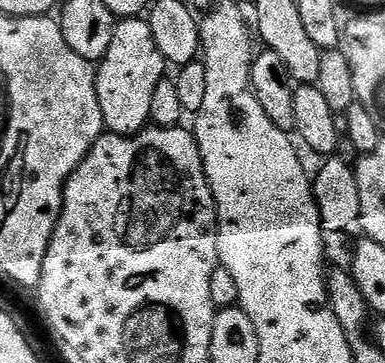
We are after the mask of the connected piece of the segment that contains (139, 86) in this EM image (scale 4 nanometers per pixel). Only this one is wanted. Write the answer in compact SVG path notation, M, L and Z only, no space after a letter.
M145 18L124 19L114 24L112 45L97 64L98 100L107 132L116 135L137 135L150 123L152 96L156 85L167 74L166 58L156 49L152 29Z

